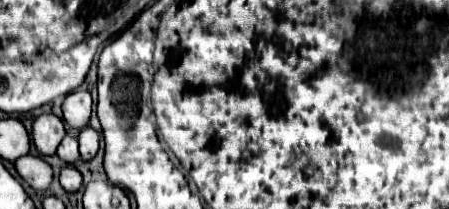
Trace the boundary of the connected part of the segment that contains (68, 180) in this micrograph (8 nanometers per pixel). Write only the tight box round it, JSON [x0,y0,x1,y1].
[59,165,83,193]

